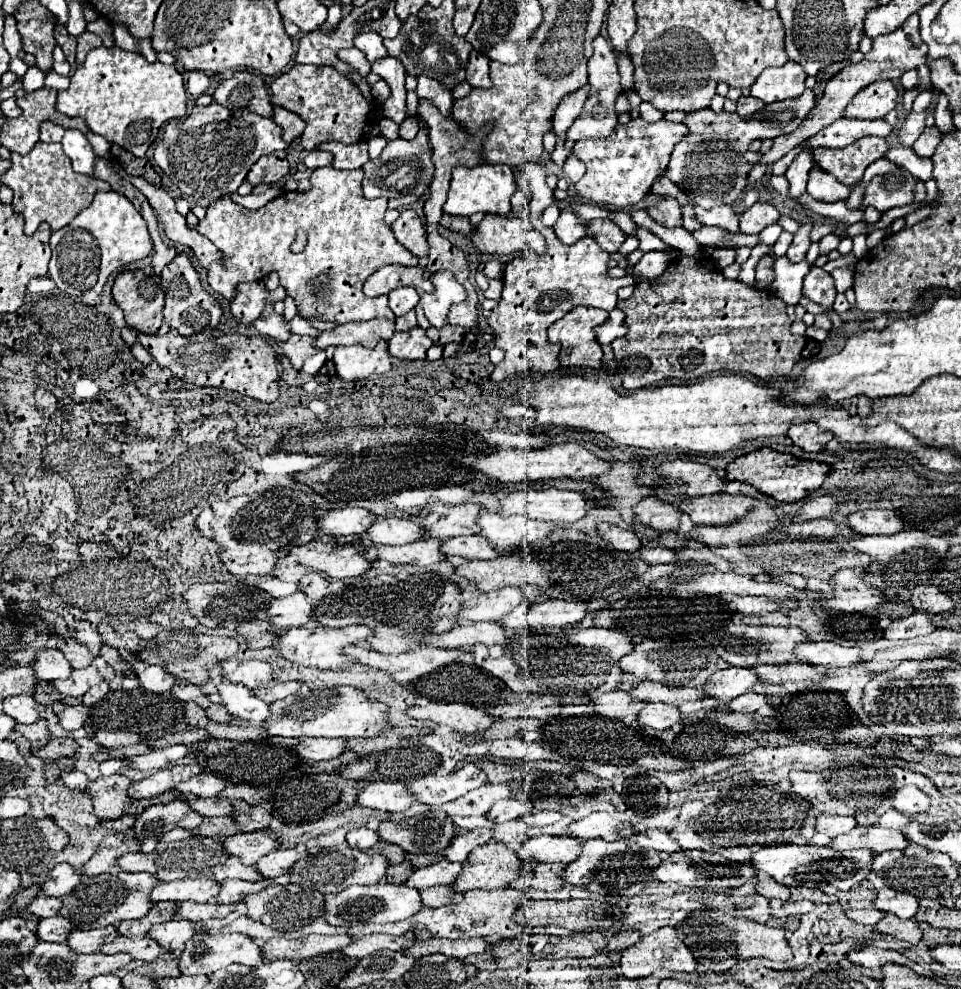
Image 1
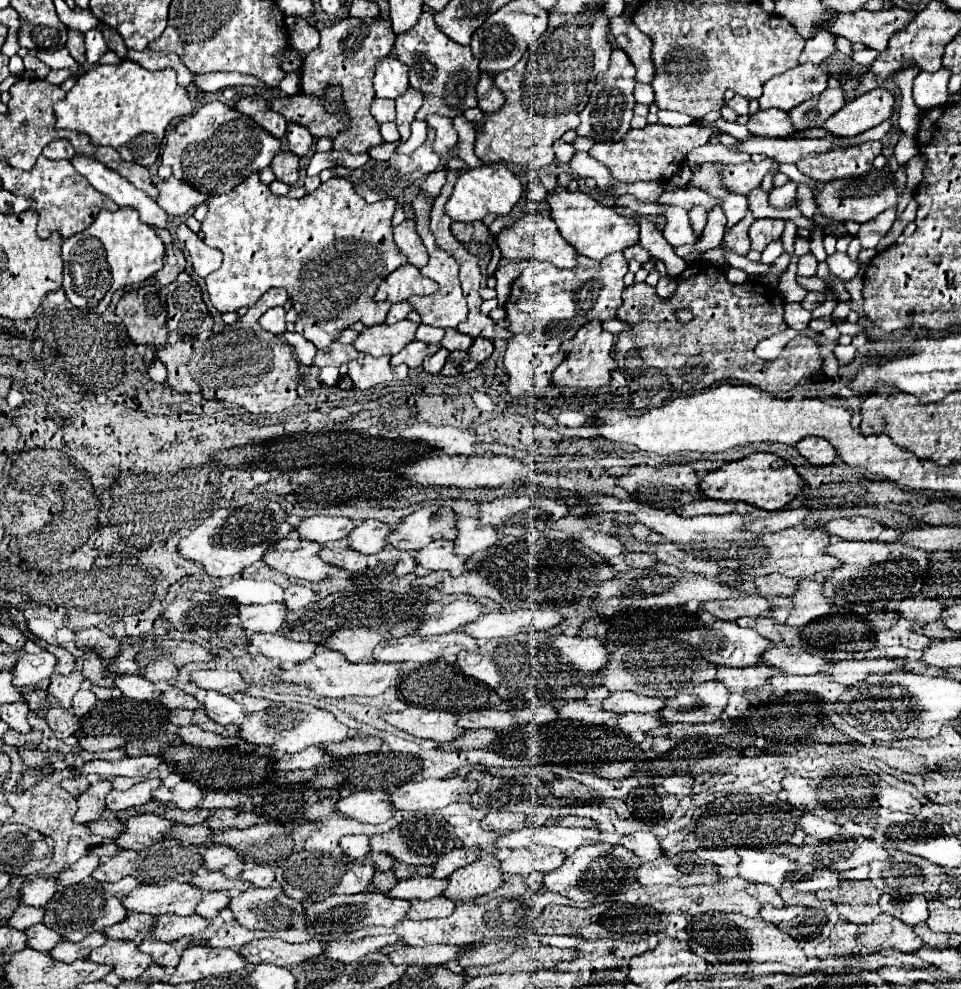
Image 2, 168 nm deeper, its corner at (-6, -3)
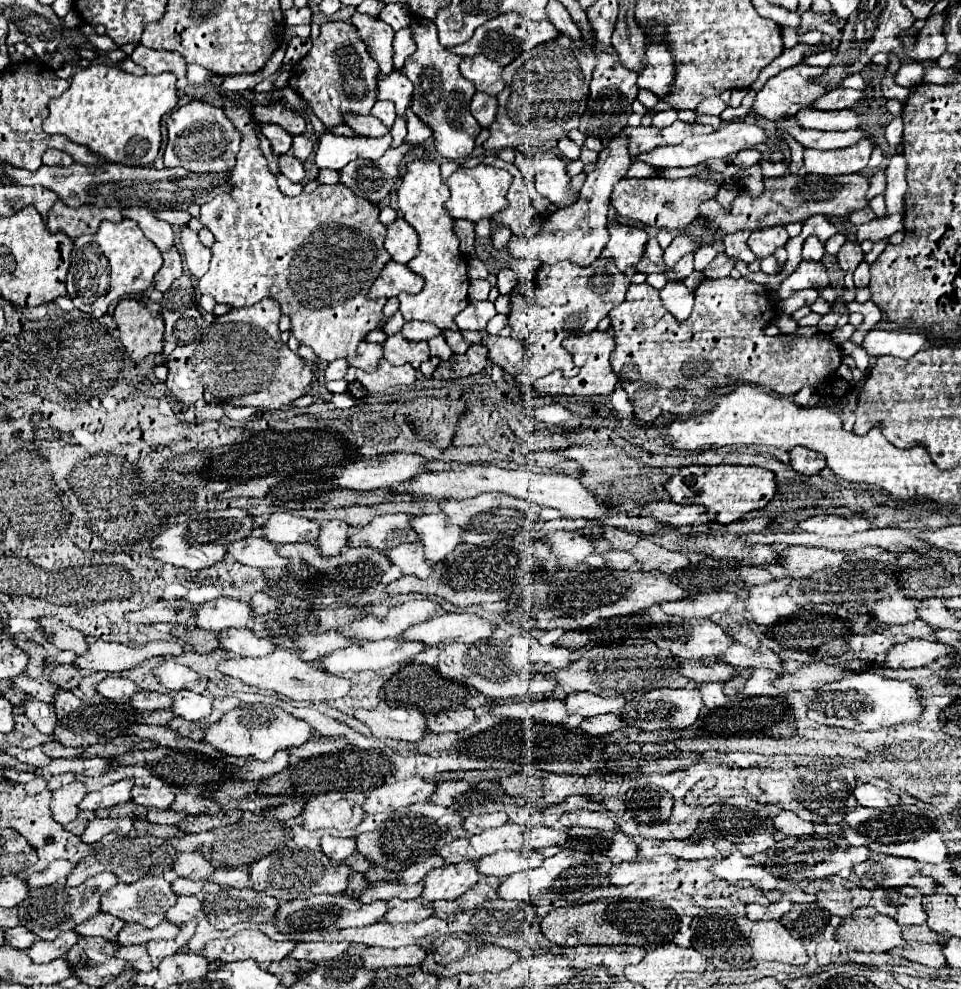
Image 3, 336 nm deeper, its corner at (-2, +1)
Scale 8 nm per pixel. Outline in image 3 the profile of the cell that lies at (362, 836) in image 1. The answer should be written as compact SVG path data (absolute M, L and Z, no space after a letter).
M325 835L325 837L321 837L321 851L329 859L341 861L341 859L345 859L345 857L355 853L355 841L353 839L341 839L341 837Z

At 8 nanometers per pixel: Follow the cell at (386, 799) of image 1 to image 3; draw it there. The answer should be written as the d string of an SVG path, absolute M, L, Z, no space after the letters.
M361 791L321 793L305 803L299 819L305 829L353 829L365 817L365 813L361 811L363 801L365 795Z

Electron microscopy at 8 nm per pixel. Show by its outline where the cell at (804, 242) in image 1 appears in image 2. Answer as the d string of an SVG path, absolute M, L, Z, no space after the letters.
M805 253L799 257L797 261L797 275L801 277L813 277L817 271L817 259L813 257L813 253Z

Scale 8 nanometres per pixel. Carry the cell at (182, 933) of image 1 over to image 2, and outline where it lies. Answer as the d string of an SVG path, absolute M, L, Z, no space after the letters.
M147 937L139 947L143 953L151 955L157 965L163 965L163 967L175 967L177 961L181 959L179 949L171 941L153 941L151 937Z

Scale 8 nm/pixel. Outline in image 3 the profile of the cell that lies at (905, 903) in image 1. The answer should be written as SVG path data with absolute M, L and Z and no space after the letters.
M915 887L873 889L871 905L877 913L889 915L901 927L921 925L927 921L927 913L921 907L921 893Z

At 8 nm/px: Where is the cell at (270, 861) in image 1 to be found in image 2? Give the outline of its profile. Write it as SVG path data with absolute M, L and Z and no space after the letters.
M273 863L273 865L249 865L241 873L241 879L253 883L255 887L269 887L275 881L275 869L277 869L277 863Z

